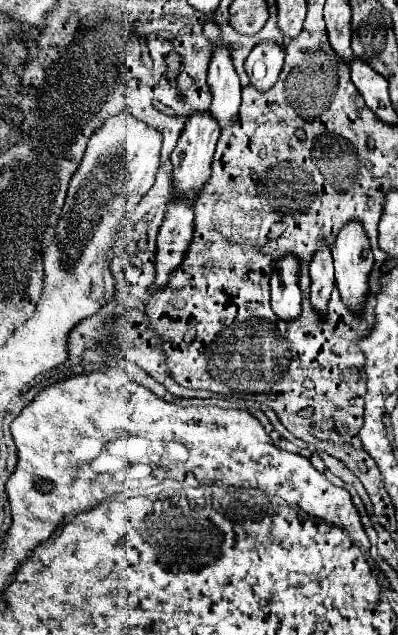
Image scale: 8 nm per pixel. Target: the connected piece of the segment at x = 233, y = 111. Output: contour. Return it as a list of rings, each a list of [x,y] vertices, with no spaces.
[[[206,21],[202,29],[208,41],[214,45],[208,69],[208,85],[212,91],[210,113],[218,119],[220,127],[226,127],[236,119],[240,109],[240,79],[232,65],[230,49],[220,43],[220,27],[214,21]]]

